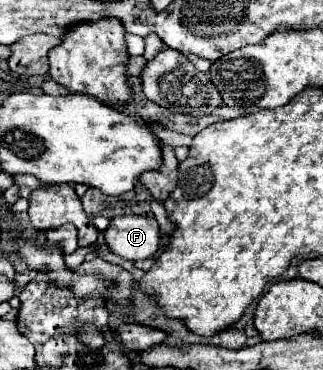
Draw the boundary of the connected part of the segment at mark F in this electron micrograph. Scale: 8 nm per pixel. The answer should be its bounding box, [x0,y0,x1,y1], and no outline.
[103,215,159,261]

